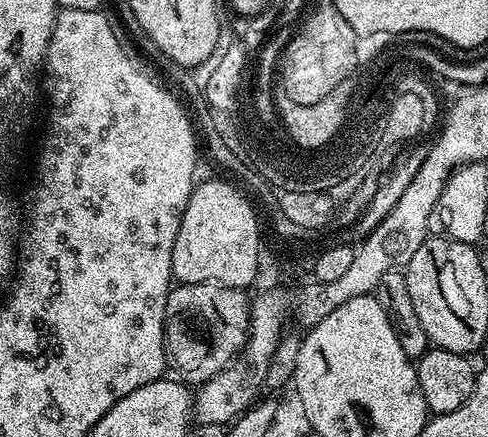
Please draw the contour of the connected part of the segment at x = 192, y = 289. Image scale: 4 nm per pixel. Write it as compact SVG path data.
M212 282L177 284L169 289L164 308L164 355L185 382L209 381L237 360L250 336L250 297L245 290Z

